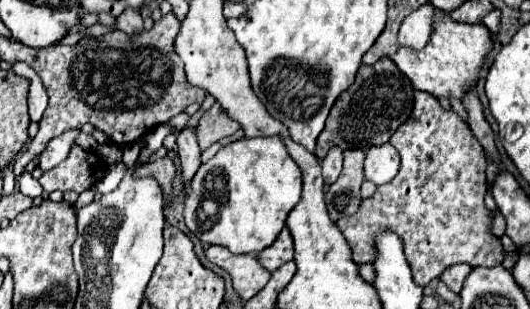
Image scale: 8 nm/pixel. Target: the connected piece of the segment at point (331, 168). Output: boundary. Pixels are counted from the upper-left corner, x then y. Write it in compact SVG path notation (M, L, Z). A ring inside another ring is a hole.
M331 147L327 157L321 161L323 165L323 179L327 185L335 183L339 173L341 173L341 161L343 161L343 151L339 147Z

